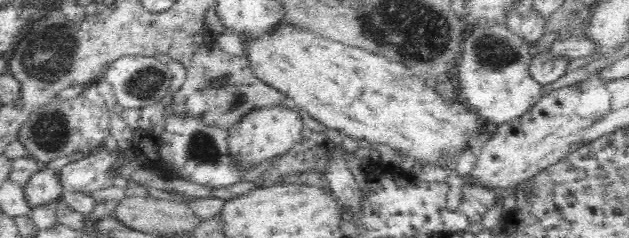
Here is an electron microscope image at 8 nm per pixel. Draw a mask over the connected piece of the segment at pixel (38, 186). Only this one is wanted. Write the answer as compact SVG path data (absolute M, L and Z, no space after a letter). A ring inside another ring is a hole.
M57 165L42 166L26 185L24 195L30 209L61 199L63 189L58 180Z

